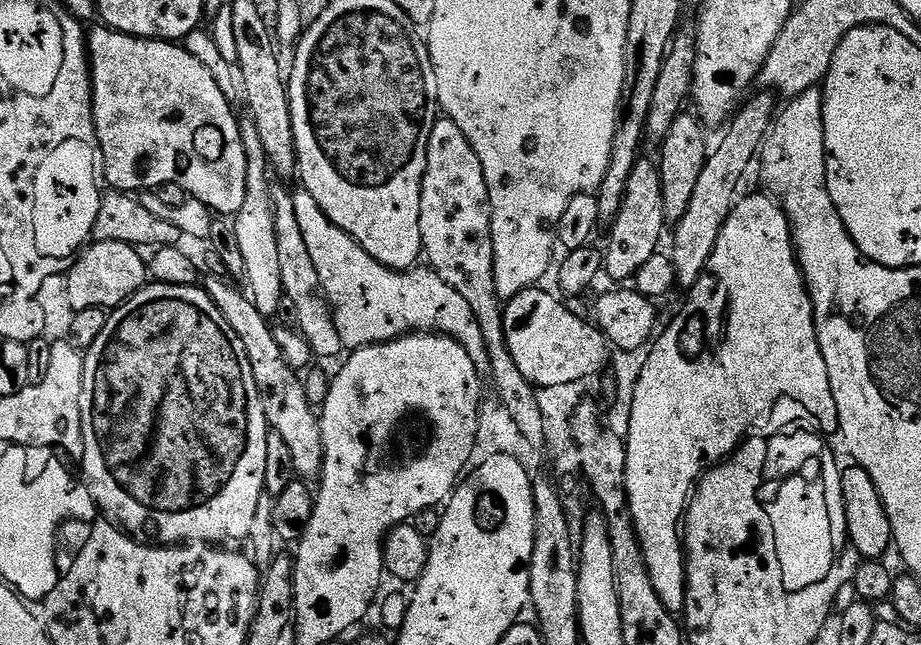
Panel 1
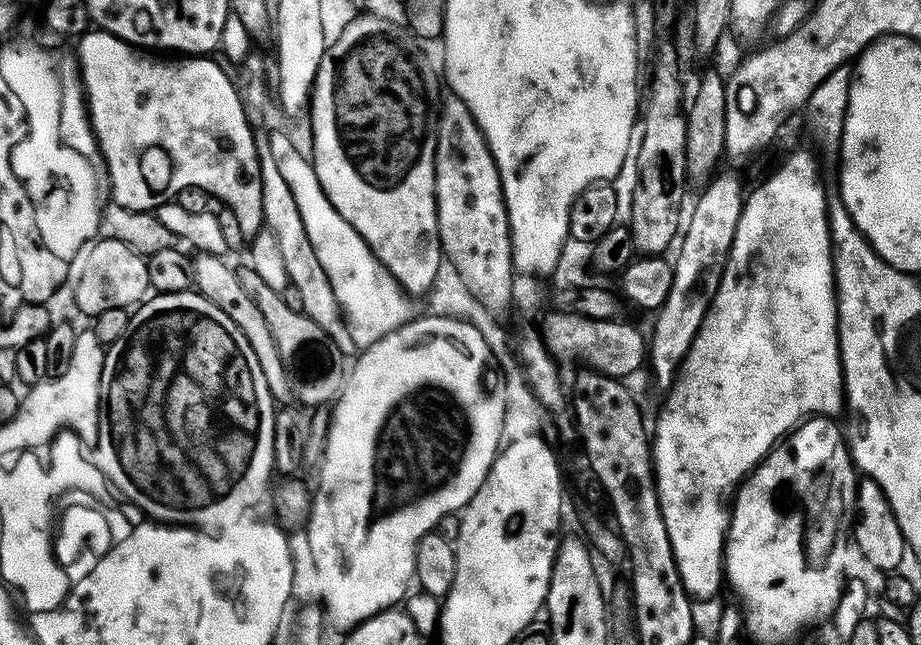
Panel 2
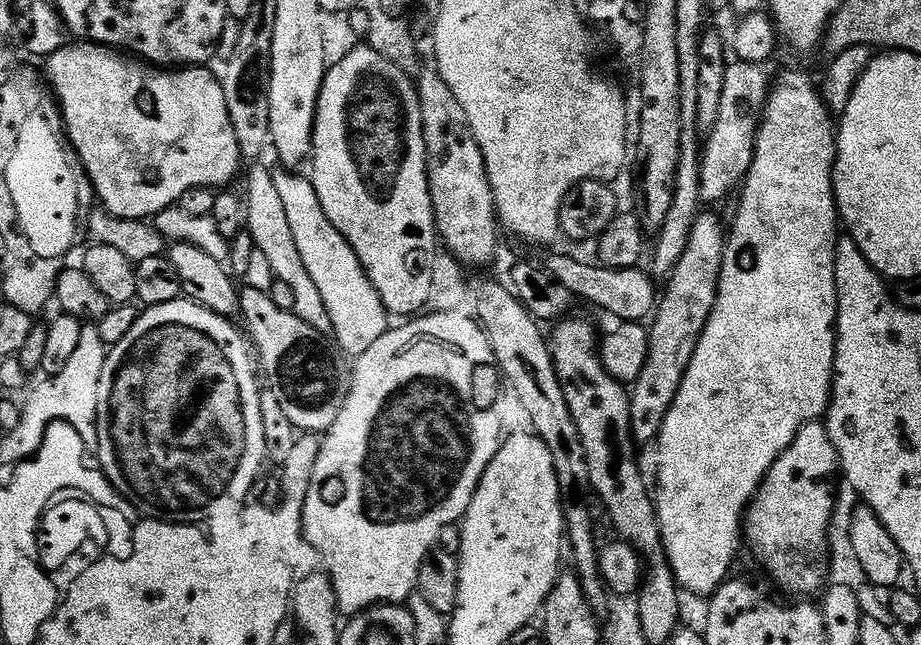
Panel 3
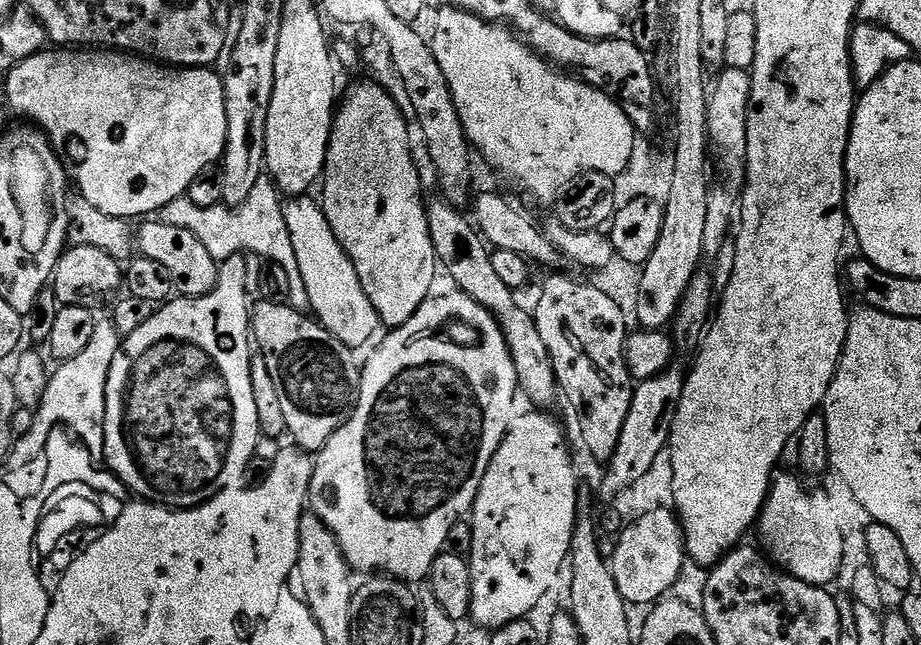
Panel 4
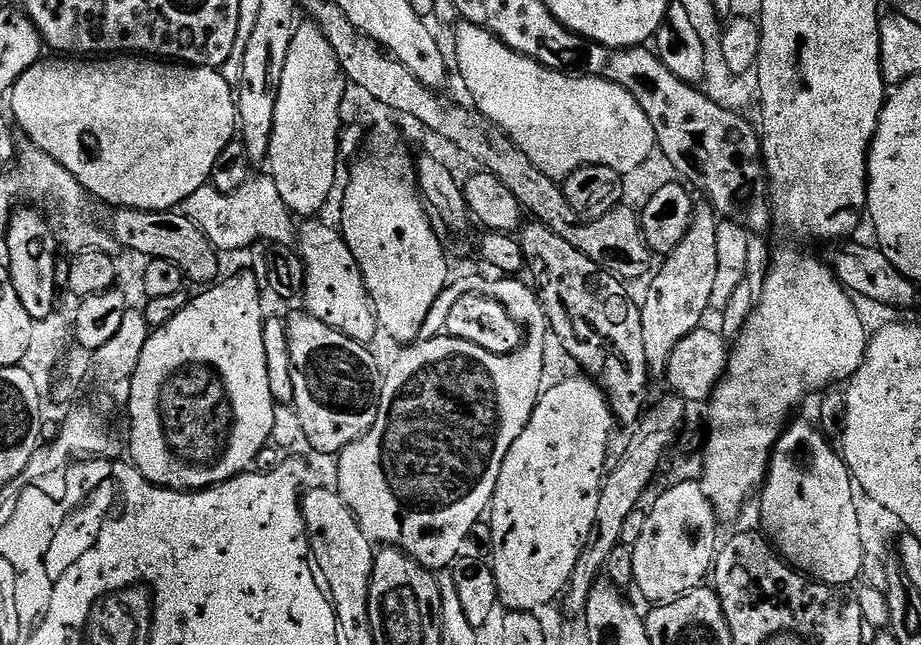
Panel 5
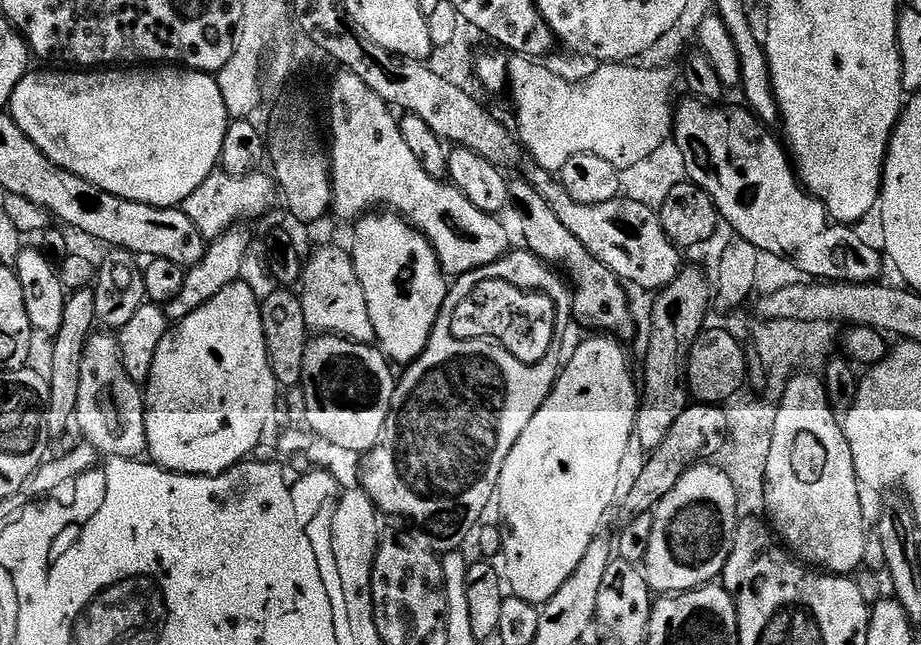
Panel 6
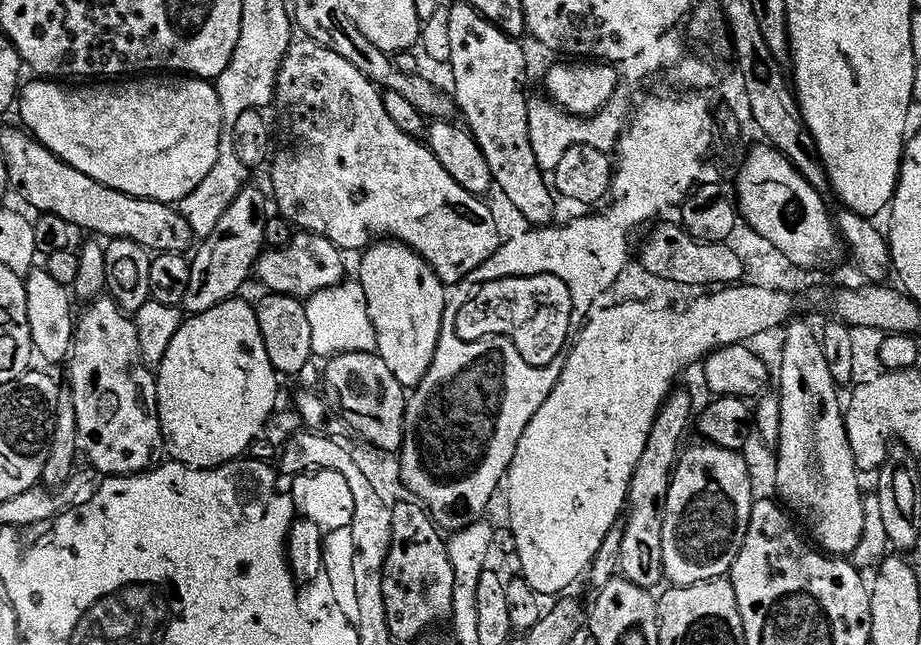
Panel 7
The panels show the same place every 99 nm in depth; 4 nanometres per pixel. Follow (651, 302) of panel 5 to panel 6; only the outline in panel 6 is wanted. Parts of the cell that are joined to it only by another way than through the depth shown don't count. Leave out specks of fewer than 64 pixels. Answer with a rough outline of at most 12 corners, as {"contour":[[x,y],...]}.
{"contour":[[685,267],[659,289],[637,445],[662,446],[690,403],[688,356],[710,284]]}

